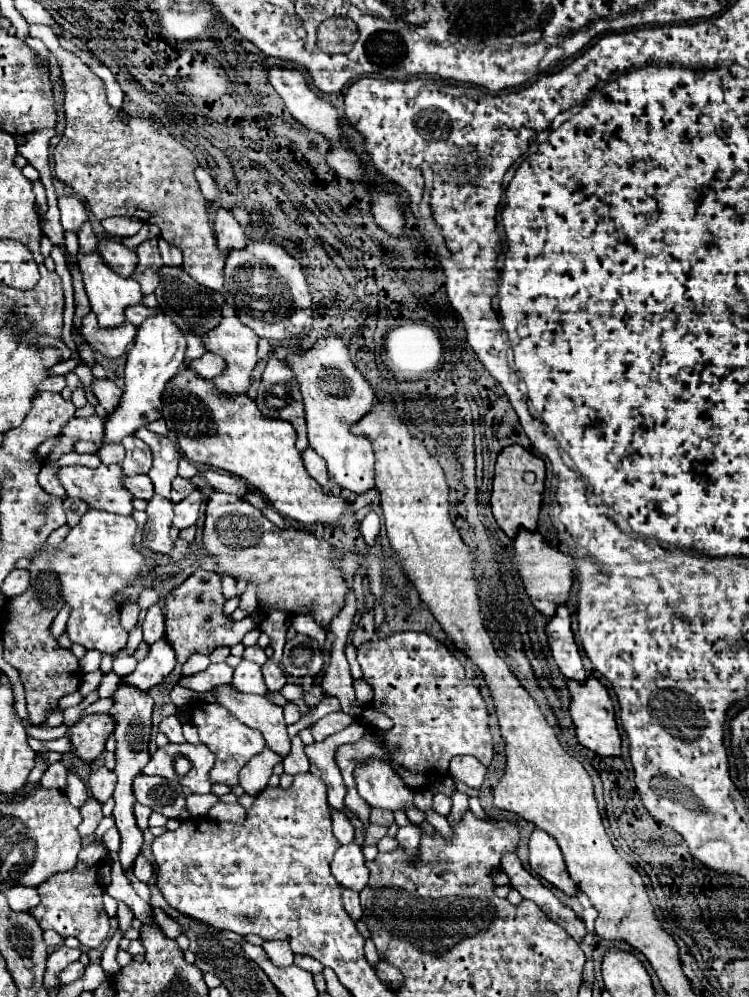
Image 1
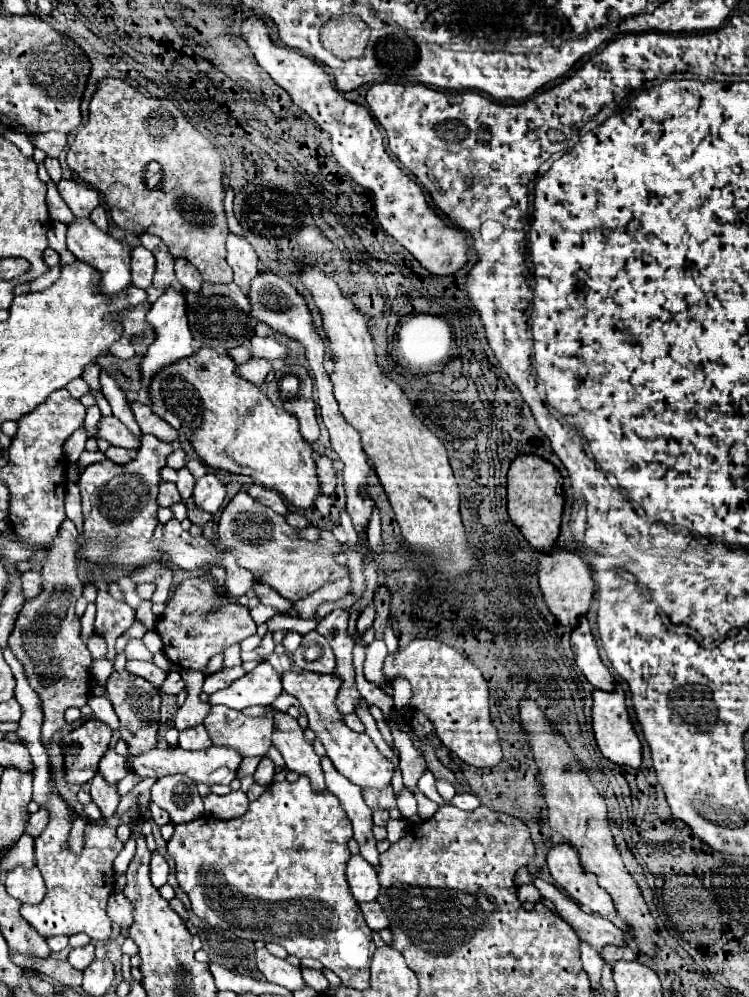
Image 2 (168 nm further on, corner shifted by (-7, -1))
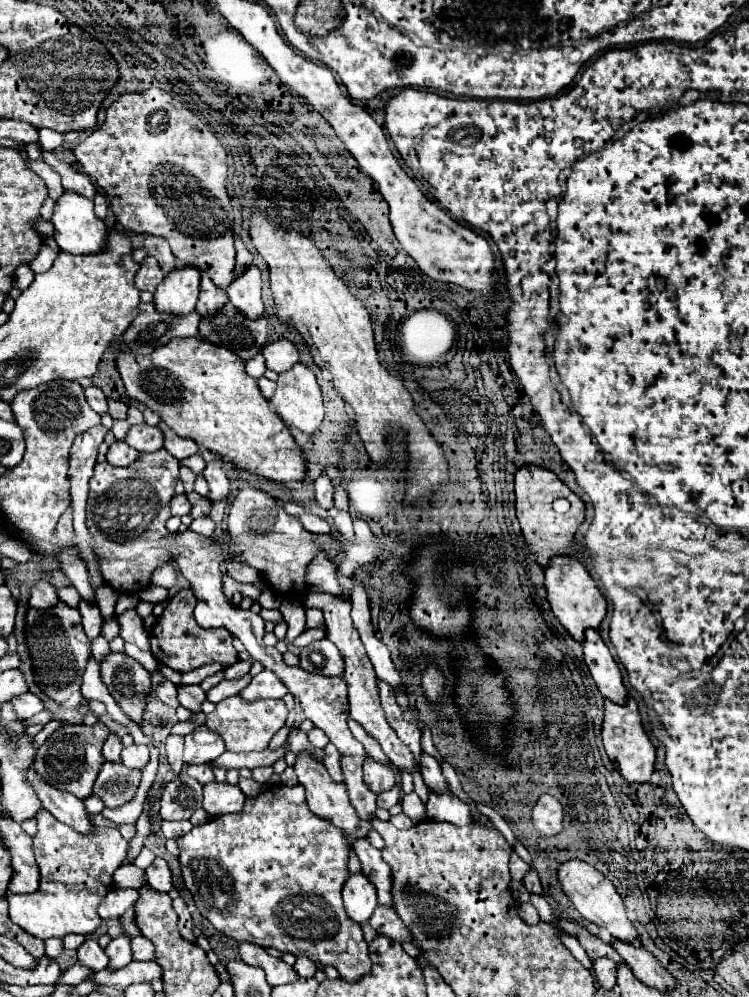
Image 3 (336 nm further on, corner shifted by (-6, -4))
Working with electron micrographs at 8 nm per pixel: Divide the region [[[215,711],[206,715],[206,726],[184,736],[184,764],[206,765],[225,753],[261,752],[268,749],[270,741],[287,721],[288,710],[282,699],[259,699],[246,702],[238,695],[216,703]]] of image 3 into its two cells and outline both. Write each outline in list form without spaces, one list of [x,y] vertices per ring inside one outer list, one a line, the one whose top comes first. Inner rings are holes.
[[[233,695],[216,703],[216,705],[215,711],[206,715],[206,727],[221,735],[223,742],[225,742],[226,750],[234,753],[261,752],[264,749],[268,749],[275,733],[285,726],[287,721],[288,710],[282,699],[259,699],[254,702],[246,702],[240,696]]]
[[[201,726],[193,733],[184,736],[184,764],[206,765],[215,762],[215,759],[225,753],[225,742],[221,735],[209,727]]]

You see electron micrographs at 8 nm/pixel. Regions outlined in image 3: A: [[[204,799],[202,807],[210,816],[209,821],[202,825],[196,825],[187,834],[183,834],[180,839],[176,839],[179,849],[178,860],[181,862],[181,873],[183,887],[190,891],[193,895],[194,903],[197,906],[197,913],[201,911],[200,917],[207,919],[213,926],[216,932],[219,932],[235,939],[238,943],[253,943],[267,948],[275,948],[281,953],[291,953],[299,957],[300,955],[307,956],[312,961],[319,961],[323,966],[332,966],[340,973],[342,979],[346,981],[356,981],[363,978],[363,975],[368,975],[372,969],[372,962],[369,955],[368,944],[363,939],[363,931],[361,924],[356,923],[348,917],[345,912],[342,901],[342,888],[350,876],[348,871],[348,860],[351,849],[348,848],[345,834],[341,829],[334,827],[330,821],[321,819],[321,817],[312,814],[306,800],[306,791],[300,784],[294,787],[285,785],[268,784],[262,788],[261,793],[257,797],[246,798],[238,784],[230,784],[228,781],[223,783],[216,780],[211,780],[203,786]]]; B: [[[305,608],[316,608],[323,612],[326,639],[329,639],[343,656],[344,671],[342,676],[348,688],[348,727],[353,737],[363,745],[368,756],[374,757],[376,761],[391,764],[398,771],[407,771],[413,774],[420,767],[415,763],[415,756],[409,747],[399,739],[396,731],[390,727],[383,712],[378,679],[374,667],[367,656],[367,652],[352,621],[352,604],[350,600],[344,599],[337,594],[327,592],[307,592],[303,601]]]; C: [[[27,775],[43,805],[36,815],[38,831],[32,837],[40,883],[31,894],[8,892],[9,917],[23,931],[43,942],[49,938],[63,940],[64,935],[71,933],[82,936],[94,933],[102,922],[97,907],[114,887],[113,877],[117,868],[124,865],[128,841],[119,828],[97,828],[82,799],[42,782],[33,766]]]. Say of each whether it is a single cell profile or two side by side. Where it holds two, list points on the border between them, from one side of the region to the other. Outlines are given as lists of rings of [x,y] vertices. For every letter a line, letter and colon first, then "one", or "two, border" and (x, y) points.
A: two, border (246, 798), (240, 811), (210, 818)
B: two, border (350, 715), (378, 743), (381, 751), (390, 763)
C: two, border (43, 808), (46, 808), (61, 822), (83, 834), (91, 833), (96, 827)

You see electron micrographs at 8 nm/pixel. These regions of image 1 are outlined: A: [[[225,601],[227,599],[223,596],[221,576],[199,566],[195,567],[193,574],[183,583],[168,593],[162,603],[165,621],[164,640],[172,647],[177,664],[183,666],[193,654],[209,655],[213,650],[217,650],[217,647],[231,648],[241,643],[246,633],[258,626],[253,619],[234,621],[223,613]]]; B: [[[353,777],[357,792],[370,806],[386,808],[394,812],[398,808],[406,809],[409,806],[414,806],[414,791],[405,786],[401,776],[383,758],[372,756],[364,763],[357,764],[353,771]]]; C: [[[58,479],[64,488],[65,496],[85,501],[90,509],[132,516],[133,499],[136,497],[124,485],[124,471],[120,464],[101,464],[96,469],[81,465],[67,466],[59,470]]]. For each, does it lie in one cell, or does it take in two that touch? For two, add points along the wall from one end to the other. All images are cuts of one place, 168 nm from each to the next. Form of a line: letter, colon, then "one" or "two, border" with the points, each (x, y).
A: one
B: one
C: one

